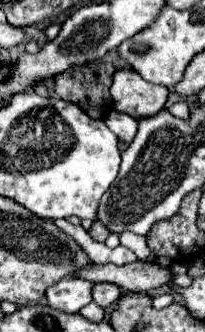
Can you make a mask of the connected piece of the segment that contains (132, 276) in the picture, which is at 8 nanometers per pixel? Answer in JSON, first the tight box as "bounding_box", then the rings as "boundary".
{"bounding_box":[76,261,172,291],"boundary":[[[134,261],[128,265],[96,265],[90,263],[88,269],[80,269],[76,277],[88,279],[92,283],[110,281],[120,285],[124,291],[148,291],[160,285],[166,285],[172,279],[172,273],[156,263]]]}

